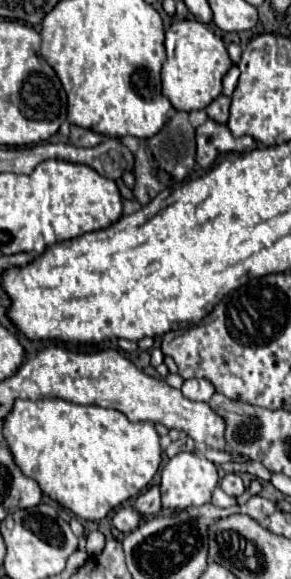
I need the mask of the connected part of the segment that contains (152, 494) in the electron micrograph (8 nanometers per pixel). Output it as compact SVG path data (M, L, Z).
M150 487L144 493L140 493L134 501L134 509L142 515L142 517L154 517L162 511L160 505L160 489L158 487Z

